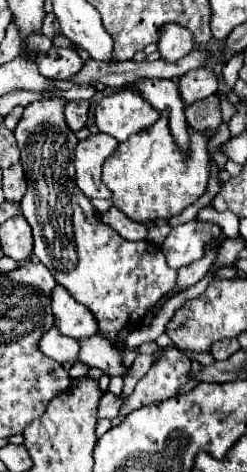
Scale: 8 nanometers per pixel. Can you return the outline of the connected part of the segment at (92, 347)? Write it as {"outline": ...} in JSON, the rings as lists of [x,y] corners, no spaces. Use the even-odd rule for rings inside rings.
{"outline":[[[102,336],[80,340],[80,360],[88,366],[104,370],[108,376],[124,376],[126,368],[122,366],[120,352],[114,344]]]}

